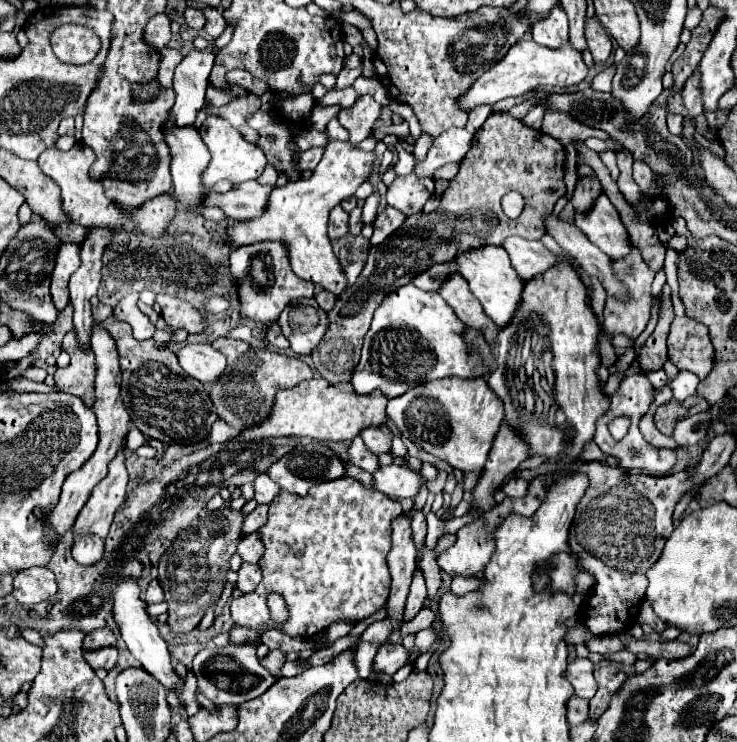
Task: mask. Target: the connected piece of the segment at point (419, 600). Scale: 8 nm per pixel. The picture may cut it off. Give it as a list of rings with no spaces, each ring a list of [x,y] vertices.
[[[416,569],[413,574],[410,592],[407,597],[402,623],[411,620],[417,615],[417,613],[423,608],[423,603],[426,598],[427,589],[423,572],[422,570]]]

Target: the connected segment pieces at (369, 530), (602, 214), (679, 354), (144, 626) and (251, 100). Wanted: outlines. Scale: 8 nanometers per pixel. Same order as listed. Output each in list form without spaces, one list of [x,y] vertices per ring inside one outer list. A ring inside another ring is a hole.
[[[344,476],[344,478],[340,478],[340,480],[332,480],[332,482],[316,484],[316,486],[310,488],[310,492],[308,492],[306,498],[288,494],[288,492],[282,490],[282,492],[276,496],[276,500],[270,504],[268,522],[258,530],[260,536],[262,536],[262,542],[264,542],[264,546],[266,546],[264,556],[262,556],[260,562],[258,562],[260,568],[262,568],[264,578],[262,578],[262,582],[258,584],[258,588],[256,588],[254,592],[244,594],[244,596],[240,596],[240,598],[236,598],[236,600],[230,602],[230,612],[232,612],[234,622],[240,624],[240,626],[258,626],[258,624],[268,622],[266,596],[268,596],[270,592],[278,592],[278,594],[286,600],[286,604],[288,604],[288,608],[290,608],[290,618],[288,618],[288,622],[282,626],[282,632],[286,632],[286,634],[290,634],[290,636],[314,636],[314,634],[326,630],[326,628],[328,628],[330,624],[334,624],[334,622],[352,622],[352,624],[356,624],[356,622],[368,618],[368,616],[374,614],[378,608],[382,608],[382,606],[386,604],[386,600],[388,600],[388,592],[390,592],[390,572],[388,572],[386,556],[388,556],[388,552],[390,552],[390,548],[392,548],[392,528],[390,528],[390,522],[392,522],[400,512],[402,512],[400,502],[390,500],[390,498],[384,496],[382,492],[364,488],[358,480],[354,480],[354,478],[350,478],[350,476]]]
[[[600,194],[592,210],[586,214],[576,214],[576,226],[584,230],[588,240],[606,252],[610,260],[626,258],[632,250],[630,234],[606,194]]]
[[[688,316],[674,318],[668,334],[668,358],[676,368],[694,372],[704,380],[712,370],[712,356],[714,348],[708,340],[708,328]]]
[[[126,576],[126,578],[122,578],[118,582],[118,586],[114,590],[114,608],[112,608],[112,612],[114,612],[114,620],[116,620],[118,628],[120,628],[120,636],[122,636],[124,644],[126,644],[126,648],[130,650],[130,654],[142,664],[142,668],[148,674],[152,674],[158,682],[162,682],[162,686],[166,686],[168,690],[180,692],[184,688],[184,682],[174,672],[166,642],[160,636],[156,622],[152,622],[152,618],[148,614],[148,604],[144,602],[144,596],[140,592],[138,580],[134,576]]]
[[[248,94],[248,96],[242,96],[242,98],[238,98],[238,100],[232,100],[230,104],[222,106],[222,108],[210,108],[208,114],[226,118],[234,128],[238,128],[238,126],[244,124],[246,118],[248,118],[250,114],[254,114],[256,110],[260,110],[260,98],[254,96],[254,94]]]

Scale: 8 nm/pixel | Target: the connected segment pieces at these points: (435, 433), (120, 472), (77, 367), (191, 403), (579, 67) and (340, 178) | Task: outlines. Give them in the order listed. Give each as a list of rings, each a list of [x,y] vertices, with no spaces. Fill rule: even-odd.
[[[452,376],[452,378],[440,378],[440,380],[420,384],[398,398],[392,398],[388,402],[388,418],[400,428],[400,432],[406,438],[410,438],[428,454],[440,460],[446,460],[452,468],[458,468],[462,472],[482,472],[488,452],[492,448],[494,436],[504,420],[504,404],[500,398],[494,396],[494,392],[488,388],[488,382],[484,378],[464,380],[464,378]]]
[[[118,452],[118,456],[108,466],[108,476],[94,486],[94,492],[78,514],[72,532],[76,536],[96,534],[104,540],[108,536],[114,512],[126,500],[126,486],[128,472],[124,466],[124,452]]]
[[[68,332],[64,336],[62,348],[70,354],[70,364],[62,370],[54,372],[56,386],[62,392],[76,394],[78,398],[92,407],[95,401],[94,381],[96,372],[95,355],[92,350],[84,352],[80,344],[76,344],[76,332]]]
[[[114,316],[99,323],[116,342],[120,356],[120,368],[124,376],[122,398],[124,406],[132,416],[132,424],[146,436],[156,438],[164,444],[182,442],[198,444],[210,436],[212,424],[218,418],[214,404],[202,382],[184,374],[176,354],[170,348],[156,348],[154,340],[138,342],[132,338],[130,324],[116,320]]]
[[[522,38],[516,46],[510,48],[510,52],[494,64],[490,70],[486,70],[464,96],[460,96],[458,106],[466,112],[472,112],[478,106],[494,106],[496,102],[504,98],[514,98],[522,96],[532,90],[552,90],[552,88],[538,88],[538,86],[558,86],[558,88],[568,88],[568,86],[578,86],[584,80],[584,60],[582,54],[572,48],[570,42],[566,42],[562,48],[544,48],[536,44],[534,40]]]
[[[328,144],[324,158],[308,180],[300,178],[296,182],[288,182],[286,186],[276,186],[268,196],[266,212],[254,220],[234,222],[234,226],[228,228],[228,242],[234,246],[244,246],[262,240],[280,240],[288,246],[292,270],[300,278],[320,286],[326,292],[332,292],[334,296],[340,296],[348,280],[338,256],[332,252],[326,232],[328,212],[342,200],[350,198],[360,184],[370,180],[374,174],[374,162],[374,152],[364,152],[352,144]]]

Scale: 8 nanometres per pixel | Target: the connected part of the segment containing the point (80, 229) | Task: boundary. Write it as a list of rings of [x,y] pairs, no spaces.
[[[62,224],[62,226],[52,226],[52,230],[56,232],[56,234],[60,234],[58,238],[60,240],[64,240],[64,242],[76,242],[76,244],[80,244],[80,242],[84,242],[84,238],[88,236],[88,228],[84,228],[84,226],[80,226],[80,224]]]

